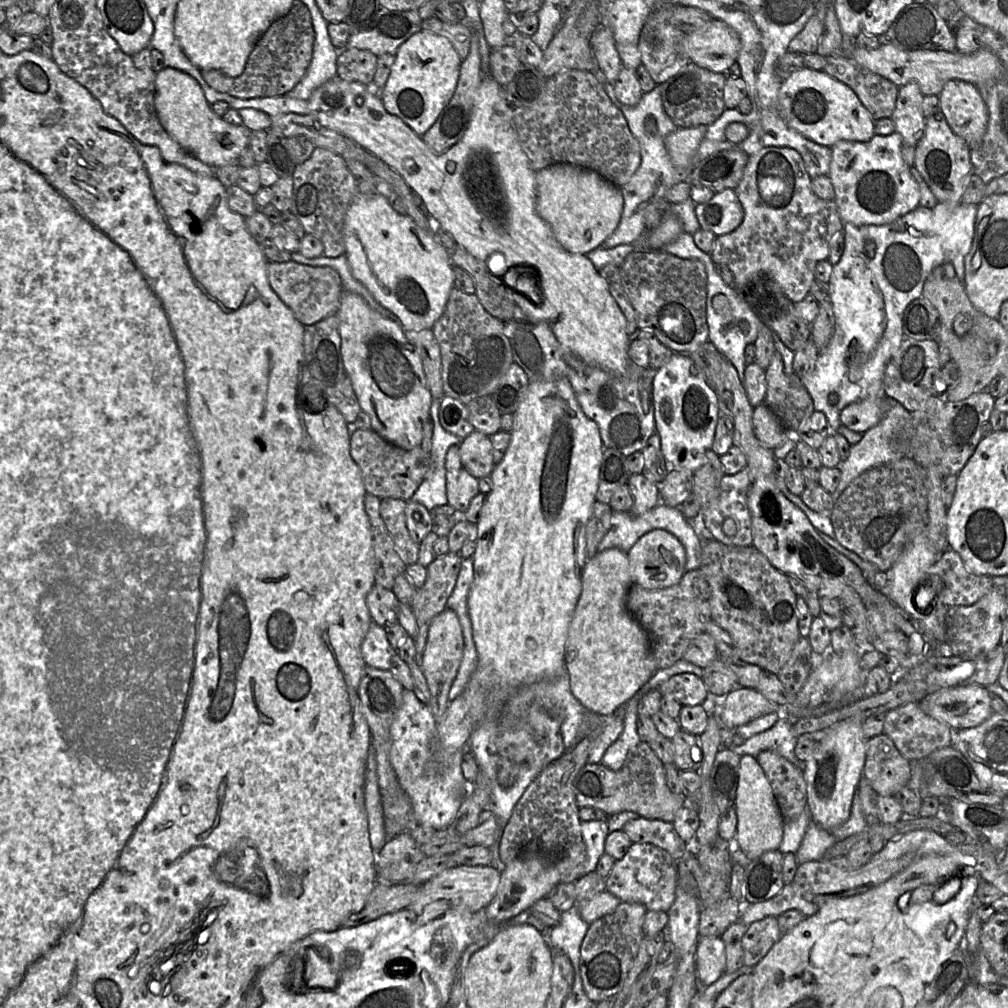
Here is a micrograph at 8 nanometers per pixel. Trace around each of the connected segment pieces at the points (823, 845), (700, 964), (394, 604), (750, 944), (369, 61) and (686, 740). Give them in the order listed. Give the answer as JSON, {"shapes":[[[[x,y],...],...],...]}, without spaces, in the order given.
{"shapes":[[[[813,821],[809,823],[801,845],[795,853],[799,864],[822,860],[827,850],[839,840],[831,833],[819,827]]],[[[701,936],[697,946],[696,974],[706,987],[716,982],[725,972],[725,945],[721,937]]],[[[374,584],[366,602],[371,618],[379,626],[385,627],[398,622],[399,601],[392,589]]],[[[768,916],[752,922],[742,937],[744,966],[754,967],[779,940],[782,932],[777,917]]],[[[344,48],[337,57],[337,76],[346,81],[370,84],[373,81],[378,56],[368,50]]],[[[680,729],[671,742],[673,761],[679,771],[697,771],[703,756],[698,737]]]]}

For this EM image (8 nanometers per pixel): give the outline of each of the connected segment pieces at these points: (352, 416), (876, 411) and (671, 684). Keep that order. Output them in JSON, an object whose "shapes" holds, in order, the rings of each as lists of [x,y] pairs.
{"shapes":[[[[344,375],[335,386],[324,388],[324,397],[327,402],[324,402],[324,406],[319,407],[319,409],[311,409],[312,411],[322,410],[326,405],[335,406],[339,412],[344,417],[346,423],[354,423],[361,412],[361,407],[359,405],[358,399],[354,392],[351,380],[348,375]]],[[[867,397],[845,407],[841,411],[840,420],[848,429],[864,434],[881,421],[884,413],[880,397]]],[[[693,673],[672,676],[660,683],[656,689],[665,697],[673,697],[682,705],[702,705],[708,697],[708,690],[701,677]]]]}

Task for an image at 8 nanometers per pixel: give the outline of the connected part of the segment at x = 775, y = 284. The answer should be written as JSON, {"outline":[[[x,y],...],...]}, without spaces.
{"outline":[[[763,147],[750,155],[743,176],[734,190],[743,207],[744,218],[742,223],[734,231],[716,237],[713,250],[710,253],[712,261],[715,264],[723,264],[729,268],[734,276],[733,287],[738,295],[748,302],[756,313],[763,303],[772,303],[776,298],[787,297],[793,303],[802,301],[810,293],[811,285],[815,281],[817,263],[828,259],[830,244],[833,238],[839,231],[844,231],[845,223],[839,215],[835,201],[823,200],[815,195],[811,187],[811,178],[805,170],[801,156],[796,150],[789,147]]]}

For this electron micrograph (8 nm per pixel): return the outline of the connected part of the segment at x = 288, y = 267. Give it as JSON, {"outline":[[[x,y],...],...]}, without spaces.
{"outline":[[[292,260],[283,263],[269,262],[267,276],[273,291],[303,326],[315,325],[322,319],[337,314],[343,288],[339,274],[332,268],[304,265]]]}

